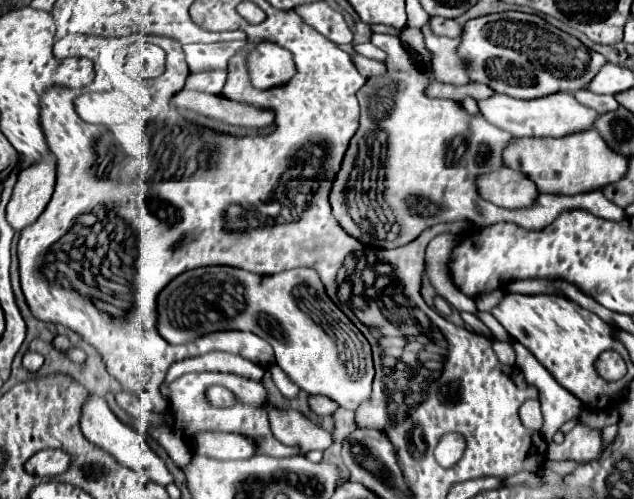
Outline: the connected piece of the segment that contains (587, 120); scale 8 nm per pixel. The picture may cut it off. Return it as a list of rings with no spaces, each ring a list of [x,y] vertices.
[[[556,93],[532,101],[520,101],[512,99],[508,95],[492,95],[490,99],[478,101],[480,113],[490,121],[492,125],[512,133],[514,137],[564,137],[570,133],[580,133],[594,129],[594,121],[598,113],[590,107],[584,107],[574,99],[572,93]]]

